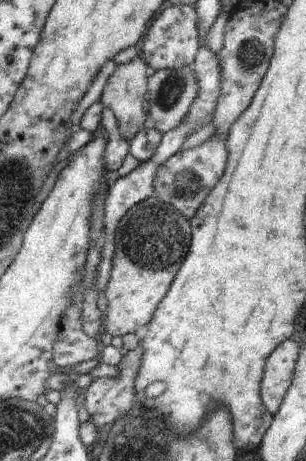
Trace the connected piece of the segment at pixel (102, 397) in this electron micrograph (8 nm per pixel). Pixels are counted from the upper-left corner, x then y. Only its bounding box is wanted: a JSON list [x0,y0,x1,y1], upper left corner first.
[80,347,143,430]

